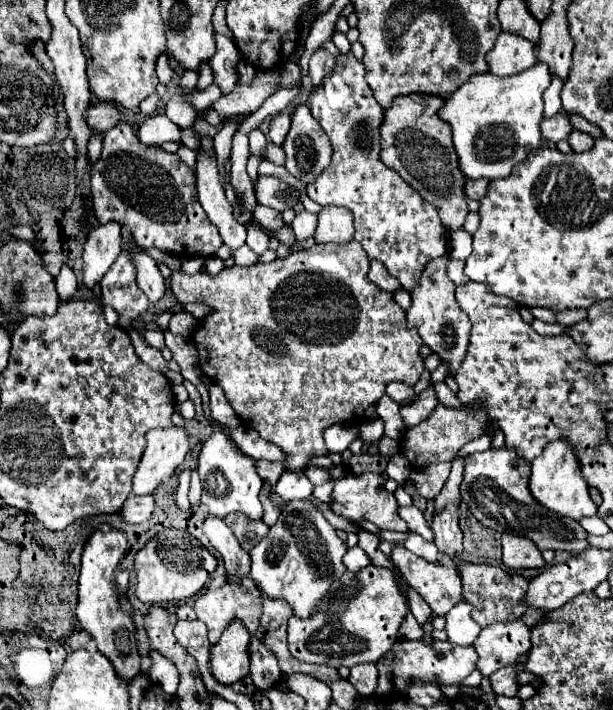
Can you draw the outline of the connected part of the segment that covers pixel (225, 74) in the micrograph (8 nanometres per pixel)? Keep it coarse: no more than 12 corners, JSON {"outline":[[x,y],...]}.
{"outline":[[215,33],[209,65],[215,83],[229,93],[237,81],[235,65],[241,59],[235,41]]}

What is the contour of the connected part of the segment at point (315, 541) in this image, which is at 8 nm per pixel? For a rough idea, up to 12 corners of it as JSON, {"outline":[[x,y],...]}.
{"outline":[[287,501],[249,553],[259,591],[305,619],[345,573],[315,503]]}

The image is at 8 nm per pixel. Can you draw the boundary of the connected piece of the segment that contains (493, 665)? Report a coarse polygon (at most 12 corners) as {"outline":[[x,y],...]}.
{"outline":[[523,621],[487,625],[473,647],[489,677],[529,651]]}

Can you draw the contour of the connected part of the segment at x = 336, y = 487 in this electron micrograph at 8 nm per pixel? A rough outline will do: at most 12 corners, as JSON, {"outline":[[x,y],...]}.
{"outline":[[377,473],[333,479],[333,511],[351,523],[407,531]]}

